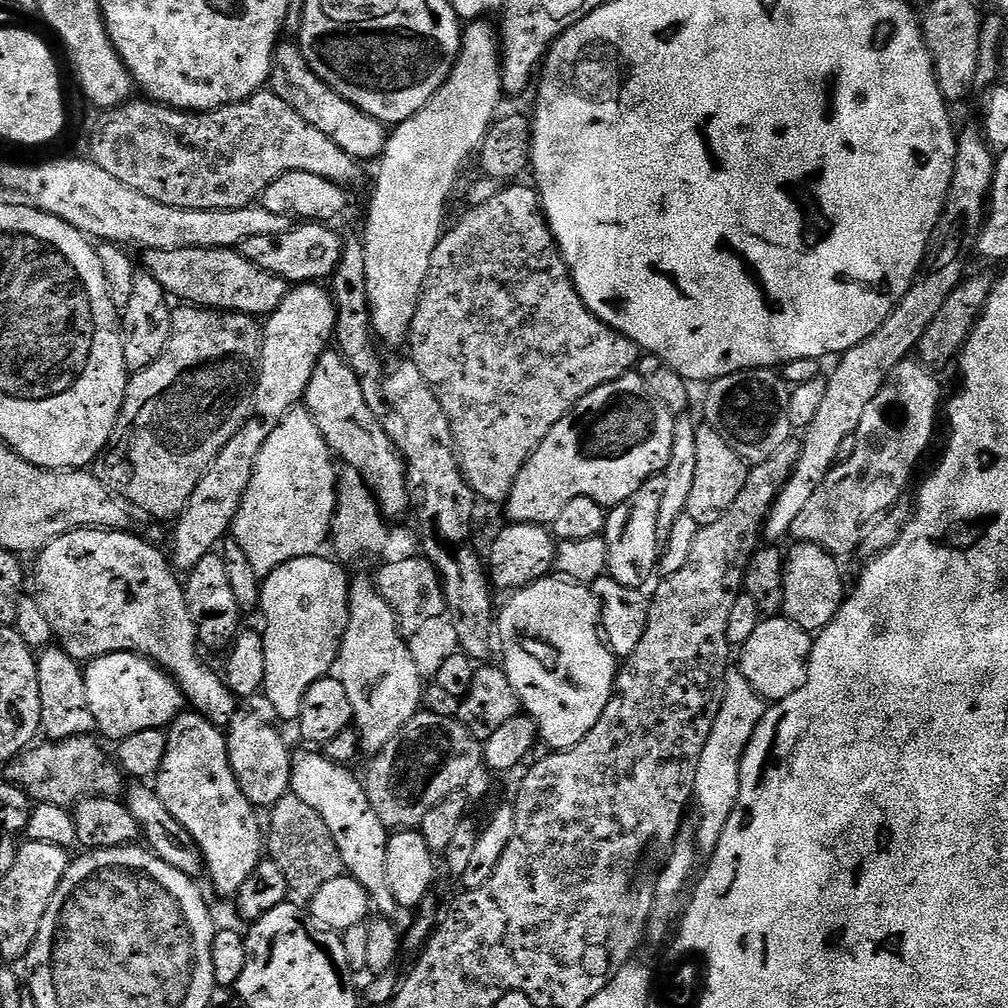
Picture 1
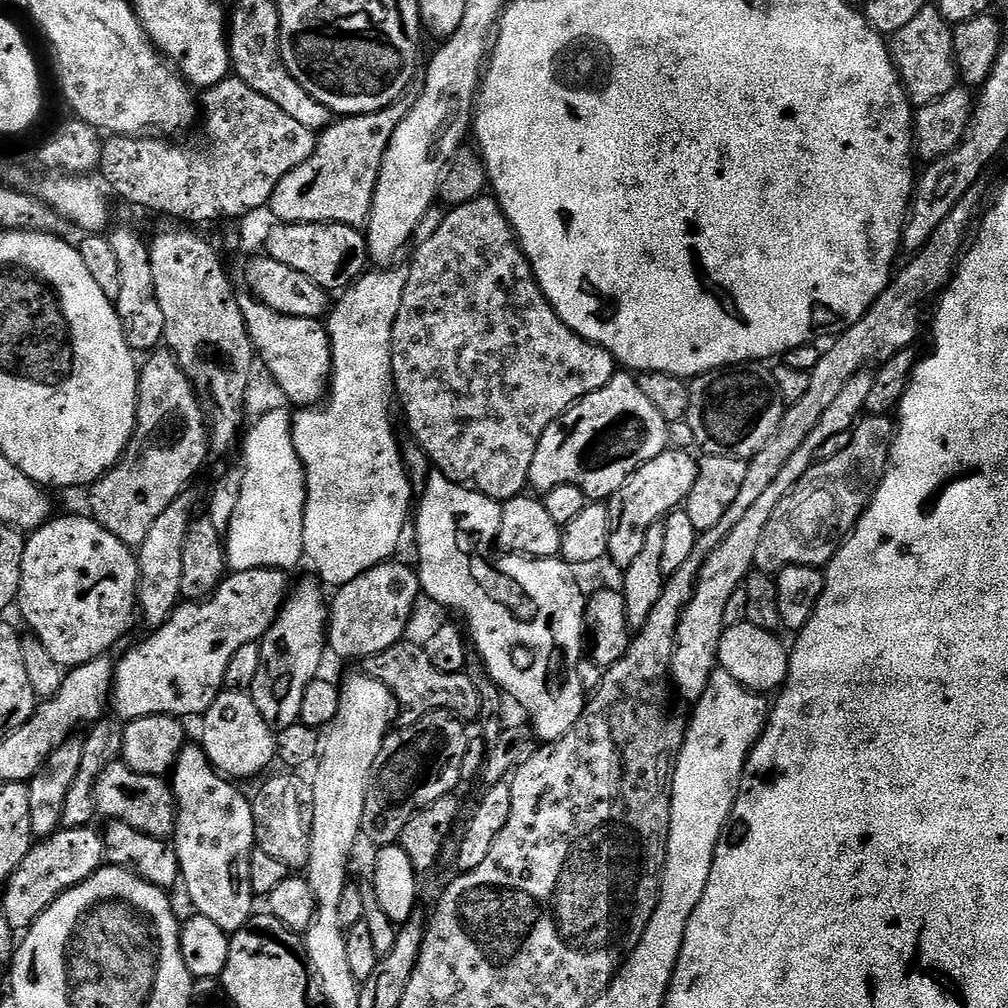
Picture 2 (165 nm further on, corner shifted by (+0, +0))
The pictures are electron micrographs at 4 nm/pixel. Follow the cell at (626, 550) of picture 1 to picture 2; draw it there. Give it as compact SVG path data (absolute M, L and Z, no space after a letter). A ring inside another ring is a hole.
M670 446L658 458L650 458L625 482L618 493L620 509L617 507L612 521L612 533L610 534L610 546L608 547L607 559L613 560L620 570L630 566L634 558L642 550L646 542L646 530L650 526L661 523L668 513L677 507L679 502L687 501L690 490L696 481L698 467L697 457L692 457L688 452L679 452L676 446Z

